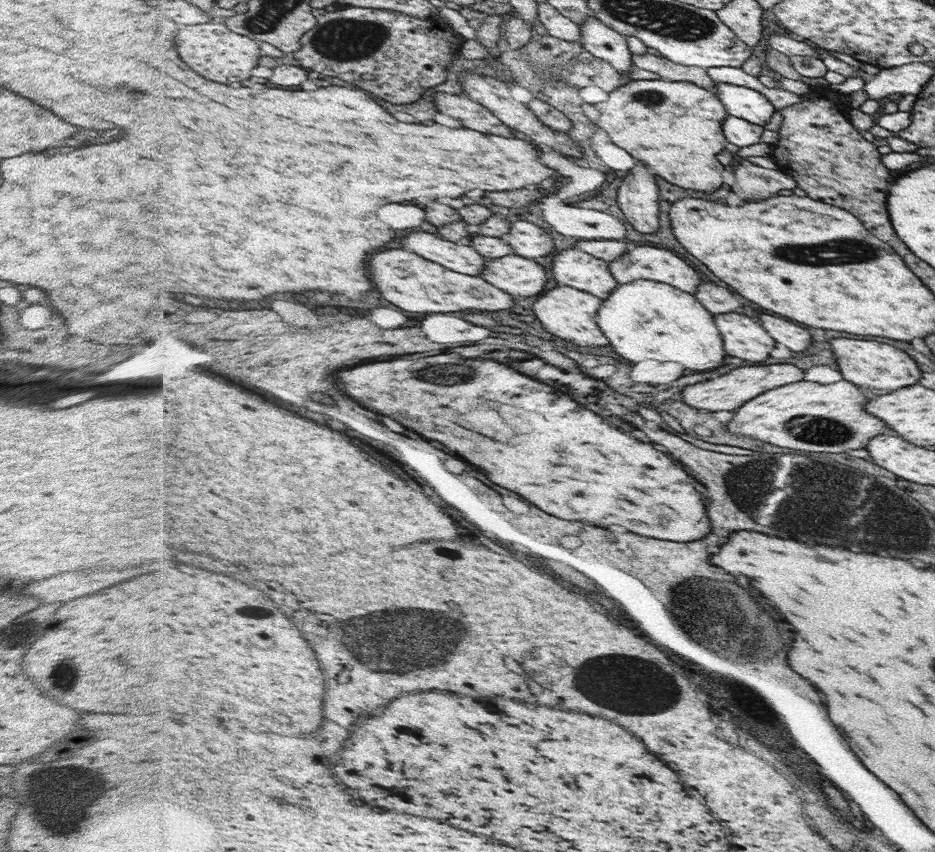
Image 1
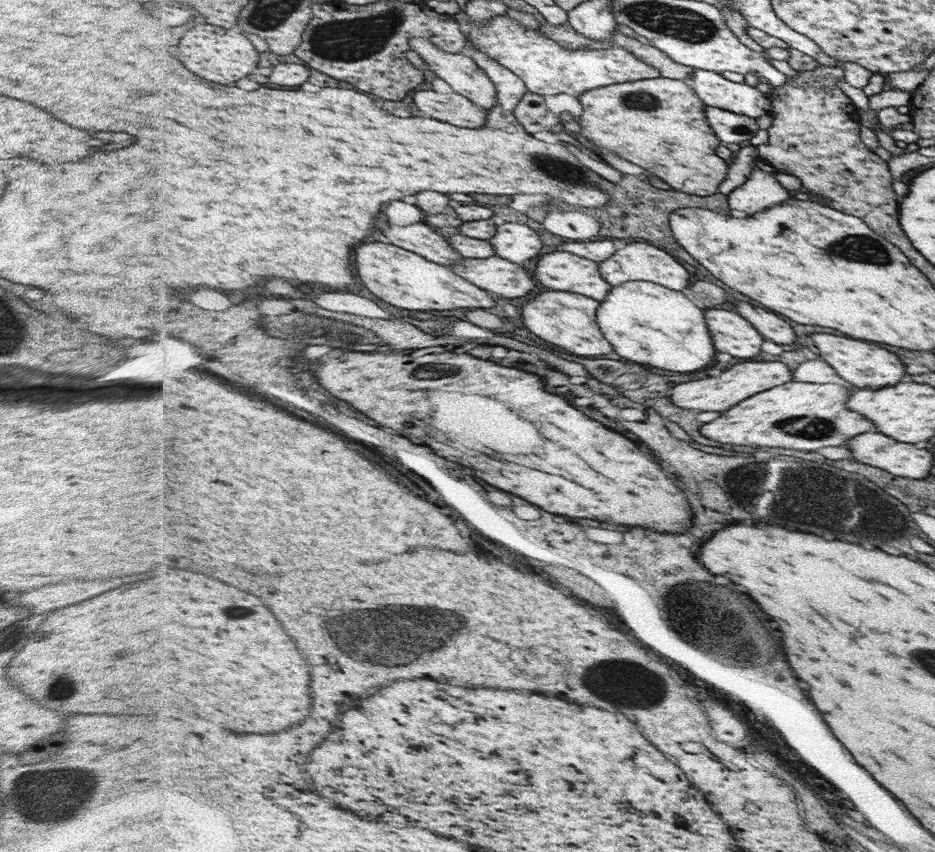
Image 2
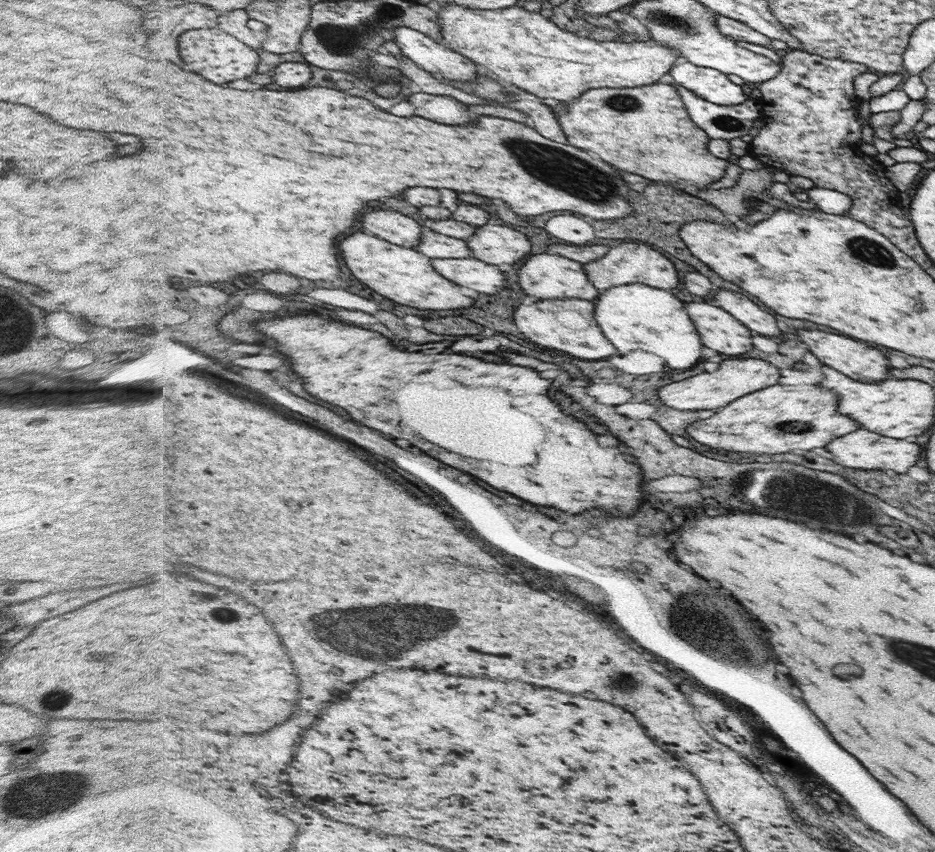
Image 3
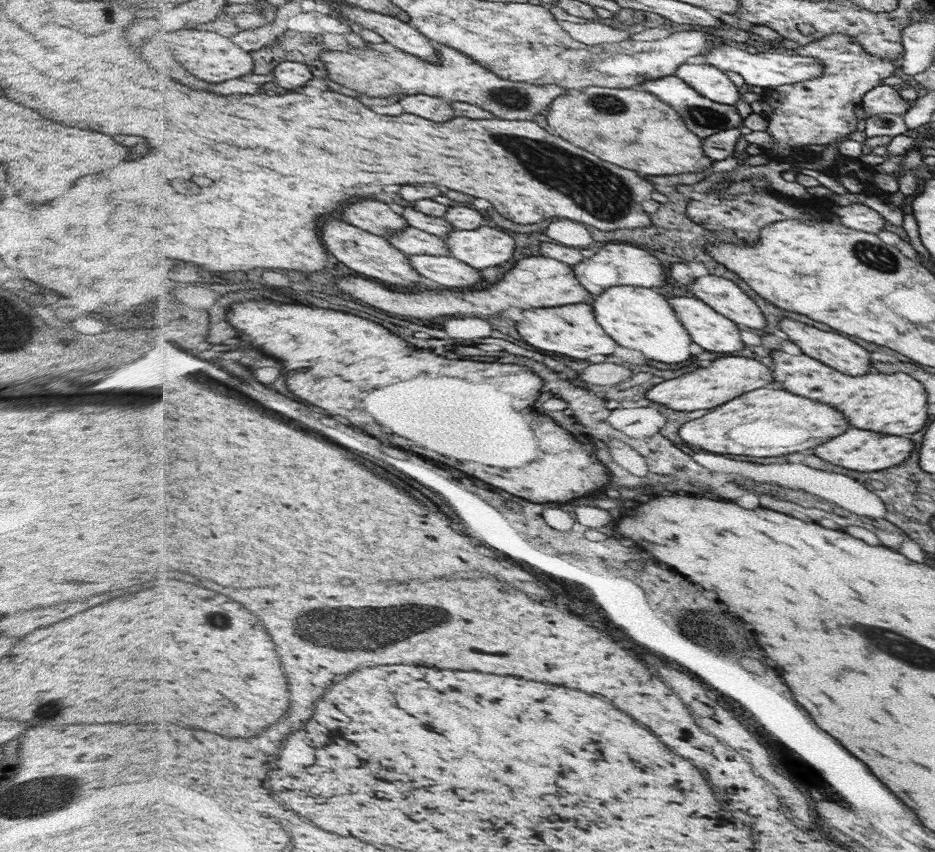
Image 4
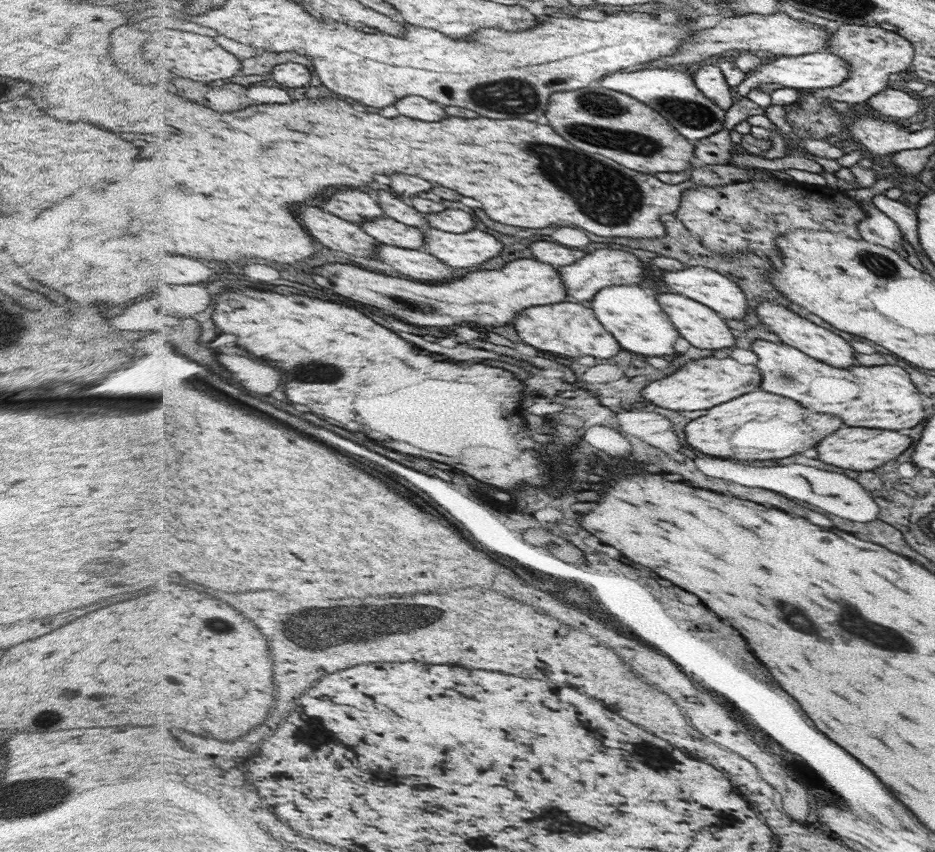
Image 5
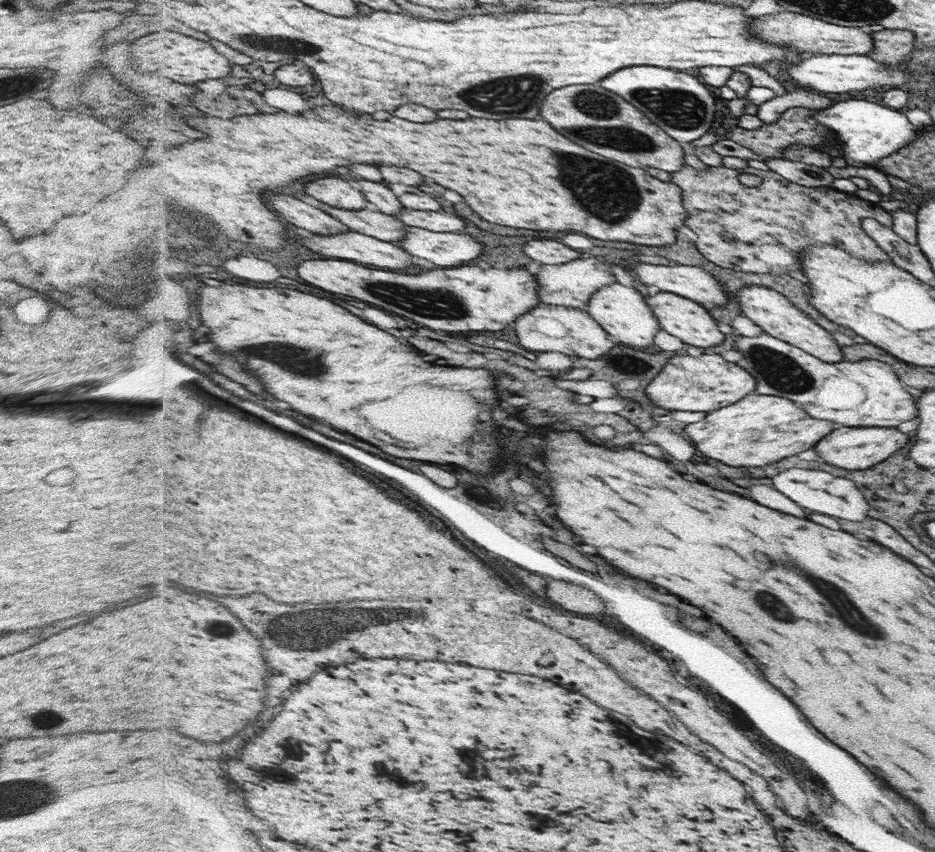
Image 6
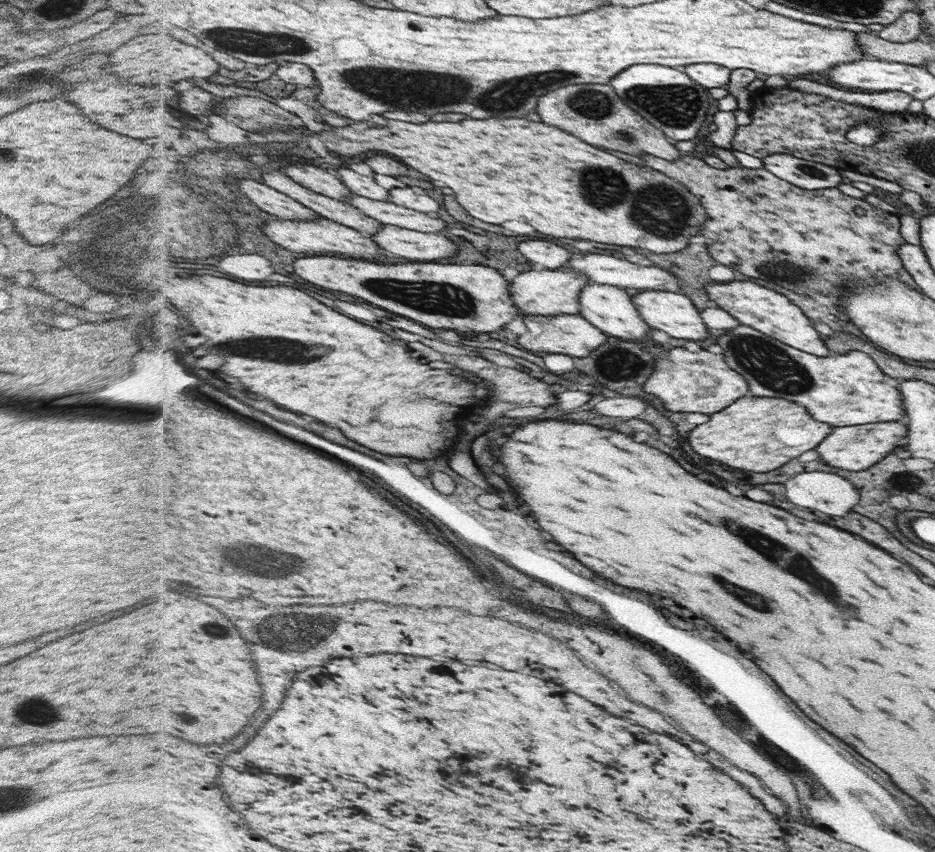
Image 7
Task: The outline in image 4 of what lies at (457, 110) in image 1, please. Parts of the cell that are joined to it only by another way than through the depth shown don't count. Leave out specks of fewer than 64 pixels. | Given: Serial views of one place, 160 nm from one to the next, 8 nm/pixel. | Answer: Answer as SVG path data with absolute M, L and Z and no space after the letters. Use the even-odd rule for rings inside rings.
M427 94L405 95L404 110L406 114L416 114L416 116L426 116L426 120L434 120L434 122L446 122L454 118L454 110L436 96L428 96Z

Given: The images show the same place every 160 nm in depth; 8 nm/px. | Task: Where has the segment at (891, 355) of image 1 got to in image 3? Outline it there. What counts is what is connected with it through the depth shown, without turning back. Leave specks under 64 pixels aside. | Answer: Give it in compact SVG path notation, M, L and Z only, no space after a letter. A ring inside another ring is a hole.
M805 330L796 331L795 337L801 339L804 344L808 345L808 350L814 354L822 364L830 366L830 368L838 368L838 372L846 372L846 376L854 376L854 380L866 380L866 382L880 382L886 380L888 374L888 360L886 356L876 350L870 348L862 342L838 336L838 334L830 334L830 332L808 332Z

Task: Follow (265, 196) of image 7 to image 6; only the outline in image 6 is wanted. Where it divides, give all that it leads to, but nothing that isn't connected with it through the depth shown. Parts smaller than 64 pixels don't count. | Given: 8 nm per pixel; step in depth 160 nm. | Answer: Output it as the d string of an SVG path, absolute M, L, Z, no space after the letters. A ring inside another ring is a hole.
M270 194L270 202L286 220L290 220L290 223L300 228L308 228L316 234L344 235L345 232L352 231L349 225L325 209L316 208L310 203L306 204L294 196Z

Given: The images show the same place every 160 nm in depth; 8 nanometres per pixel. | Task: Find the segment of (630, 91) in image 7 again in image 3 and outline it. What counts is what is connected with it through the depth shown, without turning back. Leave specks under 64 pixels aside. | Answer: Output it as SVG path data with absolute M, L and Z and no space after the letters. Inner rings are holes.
M675 84L686 104L690 118L705 129L710 139L732 140L749 134L756 120L761 117L761 105L754 99L742 104L724 106L699 97L690 89Z

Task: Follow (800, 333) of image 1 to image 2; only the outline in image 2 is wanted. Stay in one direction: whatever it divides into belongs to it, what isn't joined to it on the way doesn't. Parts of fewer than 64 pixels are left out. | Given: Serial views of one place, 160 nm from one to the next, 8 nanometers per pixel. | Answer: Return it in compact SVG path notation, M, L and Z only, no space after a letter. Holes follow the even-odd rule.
M738 302L734 304L734 310L742 312L742 316L746 316L746 320L750 320L750 324L754 324L754 328L762 332L762 336L776 344L792 344L796 340L796 334L790 324L764 308L750 306L748 302Z

